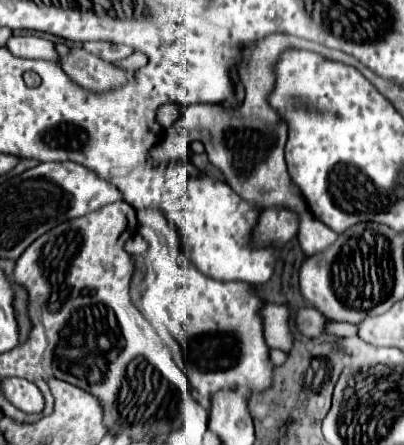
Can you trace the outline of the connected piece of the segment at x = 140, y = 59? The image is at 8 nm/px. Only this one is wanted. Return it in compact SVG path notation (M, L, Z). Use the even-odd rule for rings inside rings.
M135 51L125 60L121 62L115 62L115 66L119 66L121 69L139 69L145 66L148 62L148 58L145 54Z

